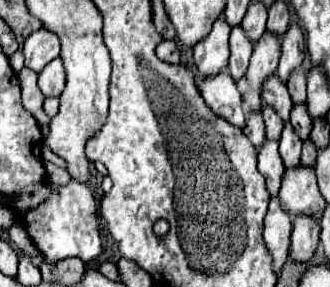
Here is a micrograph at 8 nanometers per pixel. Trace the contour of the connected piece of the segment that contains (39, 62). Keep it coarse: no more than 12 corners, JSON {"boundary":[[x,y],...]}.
{"boundary":[[31,33],[23,45],[25,67],[41,73],[59,57],[57,35]]}

